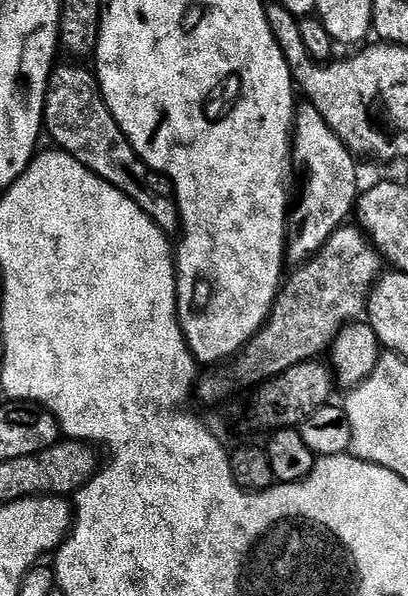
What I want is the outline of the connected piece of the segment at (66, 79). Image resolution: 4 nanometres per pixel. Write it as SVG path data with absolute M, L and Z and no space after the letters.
M82 64L74 65L78 66L59 65L50 75L46 91L45 133L54 137L53 145L57 149L71 154L96 176L128 195L167 236L177 235L182 229L177 198L173 193L162 191L163 179L134 151L120 124L116 124L98 89L95 71L85 70Z

